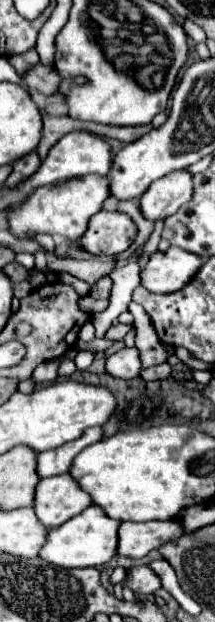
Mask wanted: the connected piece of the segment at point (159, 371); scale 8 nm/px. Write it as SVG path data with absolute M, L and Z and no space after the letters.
M165 362L165 364L159 364L159 366L145 368L145 370L141 372L141 378L143 378L143 380L165 380L169 374L171 374L171 366Z

